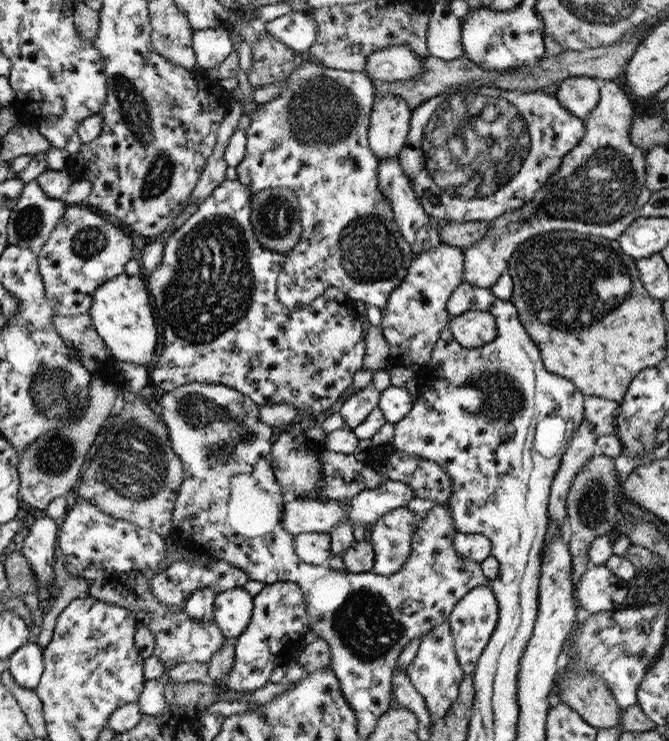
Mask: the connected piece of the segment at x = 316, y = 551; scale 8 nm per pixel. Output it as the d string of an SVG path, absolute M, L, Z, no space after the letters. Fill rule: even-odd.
M320 532L295 535L294 552L308 564L318 566L328 563L332 556L331 536Z

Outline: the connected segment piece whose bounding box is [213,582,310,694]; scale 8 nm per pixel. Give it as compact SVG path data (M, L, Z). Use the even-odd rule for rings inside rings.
M279 582L265 585L265 587L260 592L258 592L258 594L253 596L253 603L254 608L248 626L246 626L244 632L242 632L240 636L237 636L236 640L233 641L235 645L235 661L231 672L228 673L223 679L220 679L218 682L213 681L214 683L217 683L217 686L219 686L219 690L227 690L227 692L237 692L237 694L250 694L255 690L261 689L262 686L264 686L268 681L272 680L272 671L274 671L278 667L288 667L289 665L291 665L292 660L294 660L294 658L297 656L297 653L304 647L303 636L305 632L310 629L310 617L308 616L307 608L303 599L303 594L298 584L292 582Z

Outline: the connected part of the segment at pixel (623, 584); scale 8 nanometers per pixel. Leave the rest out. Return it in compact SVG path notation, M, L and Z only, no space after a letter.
M589 565L578 581L576 600L587 614L623 608L628 585L628 581L612 574L606 566Z

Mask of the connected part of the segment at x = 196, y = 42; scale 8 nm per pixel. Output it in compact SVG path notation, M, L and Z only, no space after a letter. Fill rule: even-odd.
M232 27L204 28L193 31L193 51L202 73L204 70L218 69L222 61L236 50L236 44L233 41Z

